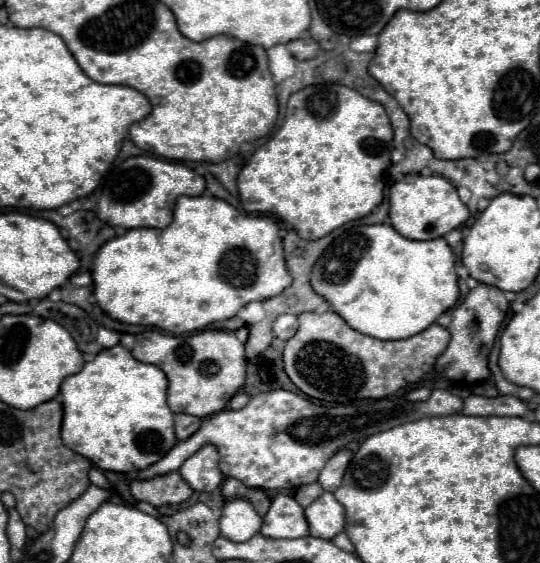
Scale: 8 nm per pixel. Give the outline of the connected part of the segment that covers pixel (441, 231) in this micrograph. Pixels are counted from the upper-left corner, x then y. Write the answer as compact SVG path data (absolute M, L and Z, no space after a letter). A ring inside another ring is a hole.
M406 175L390 189L390 221L392 227L408 239L444 237L452 229L464 225L468 207L460 201L456 187L440 175Z

